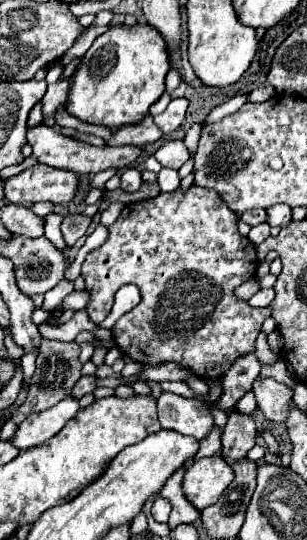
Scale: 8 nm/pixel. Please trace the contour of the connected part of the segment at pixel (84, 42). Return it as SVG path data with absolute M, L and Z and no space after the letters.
M93 26L93 28L89 28L85 34L81 34L81 36L77 38L77 42L73 44L73 48L69 48L69 50L57 60L57 64L67 66L71 60L81 58L81 56L91 48L91 44L95 42L95 38L101 36L101 34L107 32L107 30L109 30L109 26Z

